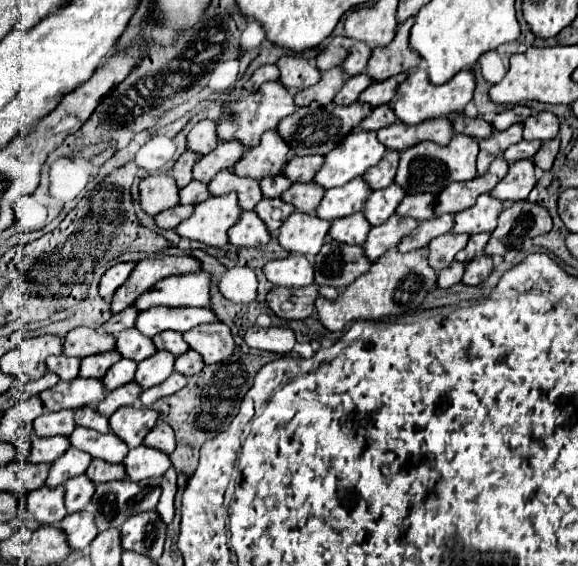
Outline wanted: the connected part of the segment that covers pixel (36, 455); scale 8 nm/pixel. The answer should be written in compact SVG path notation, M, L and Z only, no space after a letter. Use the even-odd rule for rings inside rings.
M31 437L31 451L29 455L23 459L23 463L53 463L55 459L59 459L65 451L69 449L67 437L51 437L51 439L39 439L39 437Z

